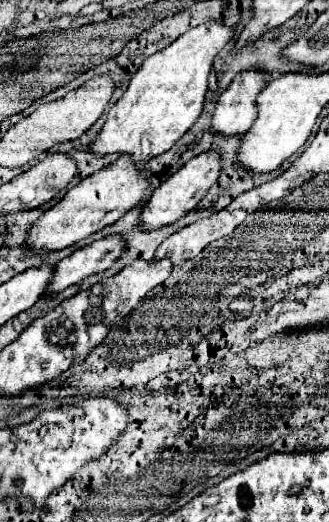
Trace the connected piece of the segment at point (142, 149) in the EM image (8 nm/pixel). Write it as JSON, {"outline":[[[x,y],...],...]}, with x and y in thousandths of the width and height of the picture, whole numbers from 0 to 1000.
{"outline":[[[635,38],[544,69],[544,77],[495,92],[495,100],[453,107],[398,149],[386,176],[325,215],[325,230],[283,268],[277,291],[301,299],[331,291],[398,295],[422,314],[508,291],[617,215],[647,115],[708,73],[708,61],[714,50],[690,50],[672,38]]]}

